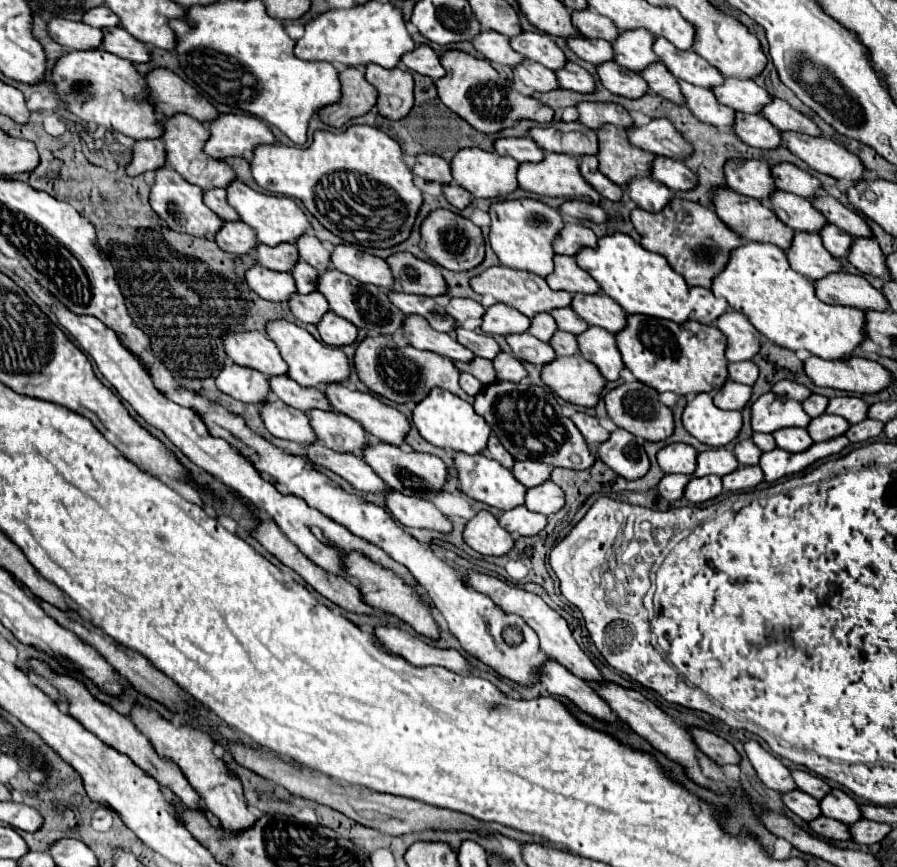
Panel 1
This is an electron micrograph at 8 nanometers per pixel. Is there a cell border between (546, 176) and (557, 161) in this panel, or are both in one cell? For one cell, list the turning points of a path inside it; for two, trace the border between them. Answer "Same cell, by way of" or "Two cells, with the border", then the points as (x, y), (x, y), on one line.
Same cell, by way of (555, 173)

